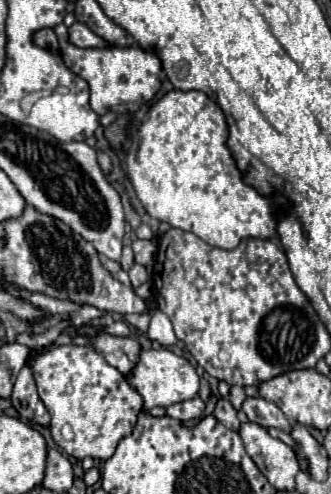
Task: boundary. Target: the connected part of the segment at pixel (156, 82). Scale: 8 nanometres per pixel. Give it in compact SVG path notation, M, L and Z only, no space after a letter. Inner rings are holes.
M60 23L54 27L60 43L60 55L66 67L82 77L90 87L90 107L104 115L106 111L134 113L142 103L148 103L160 89L160 59L142 47L106 47L106 49L80 49L68 41L68 29Z

